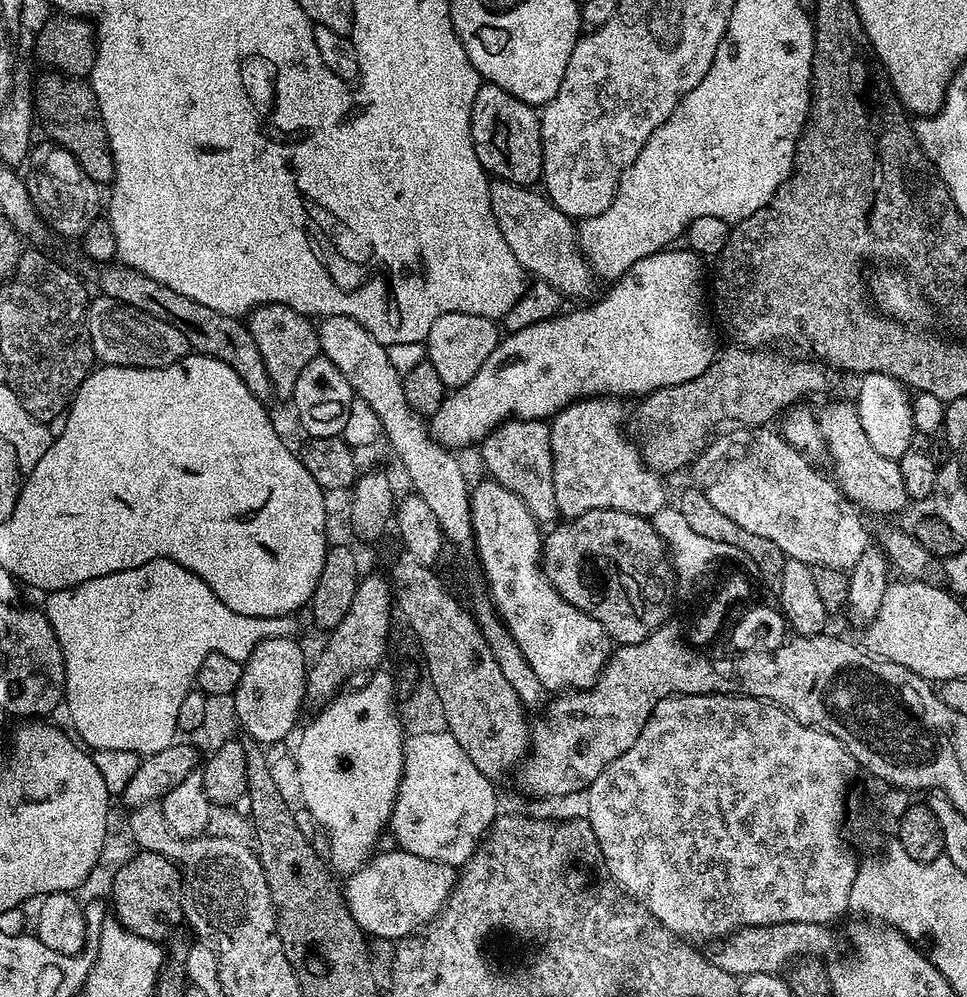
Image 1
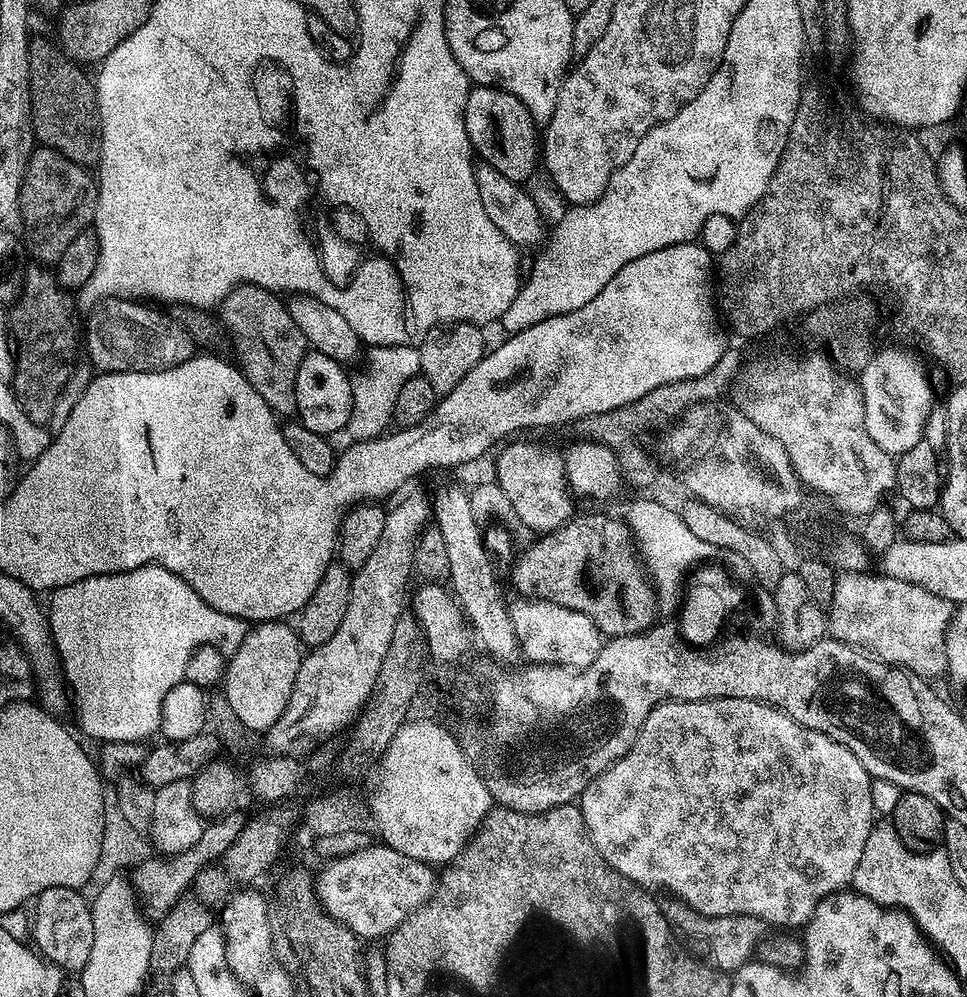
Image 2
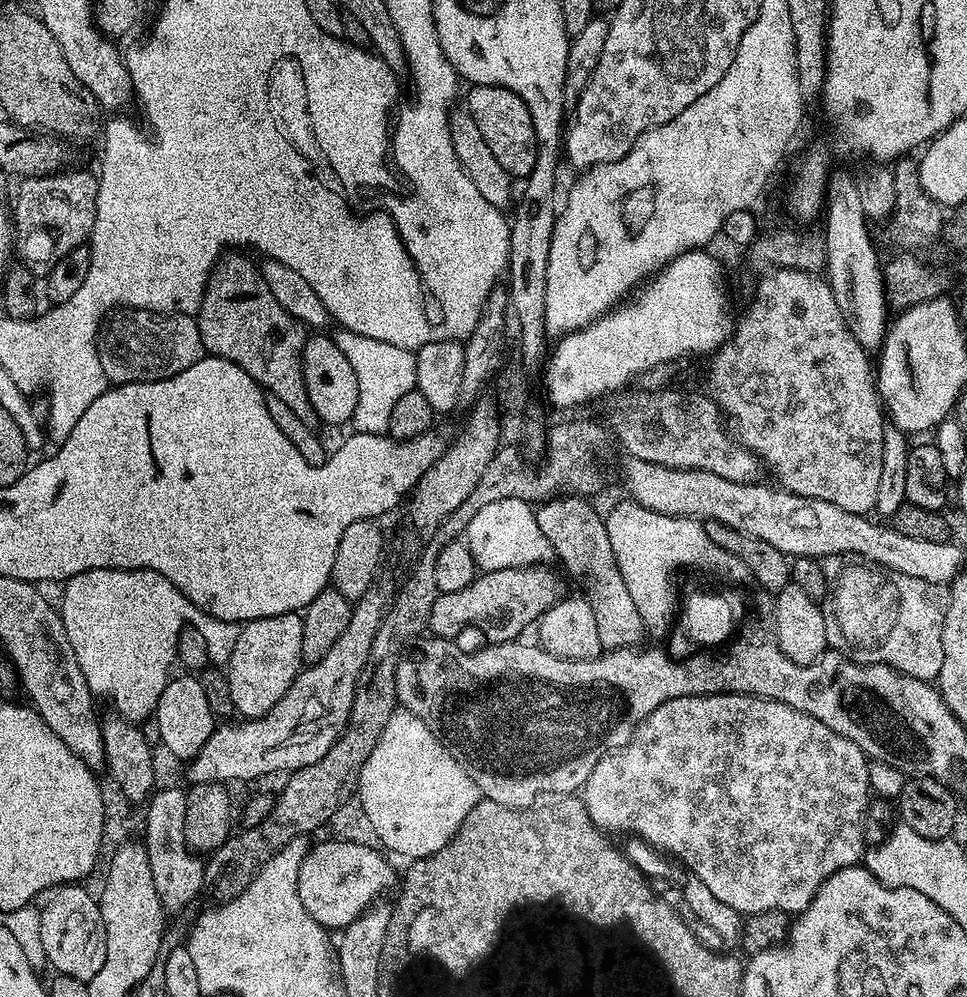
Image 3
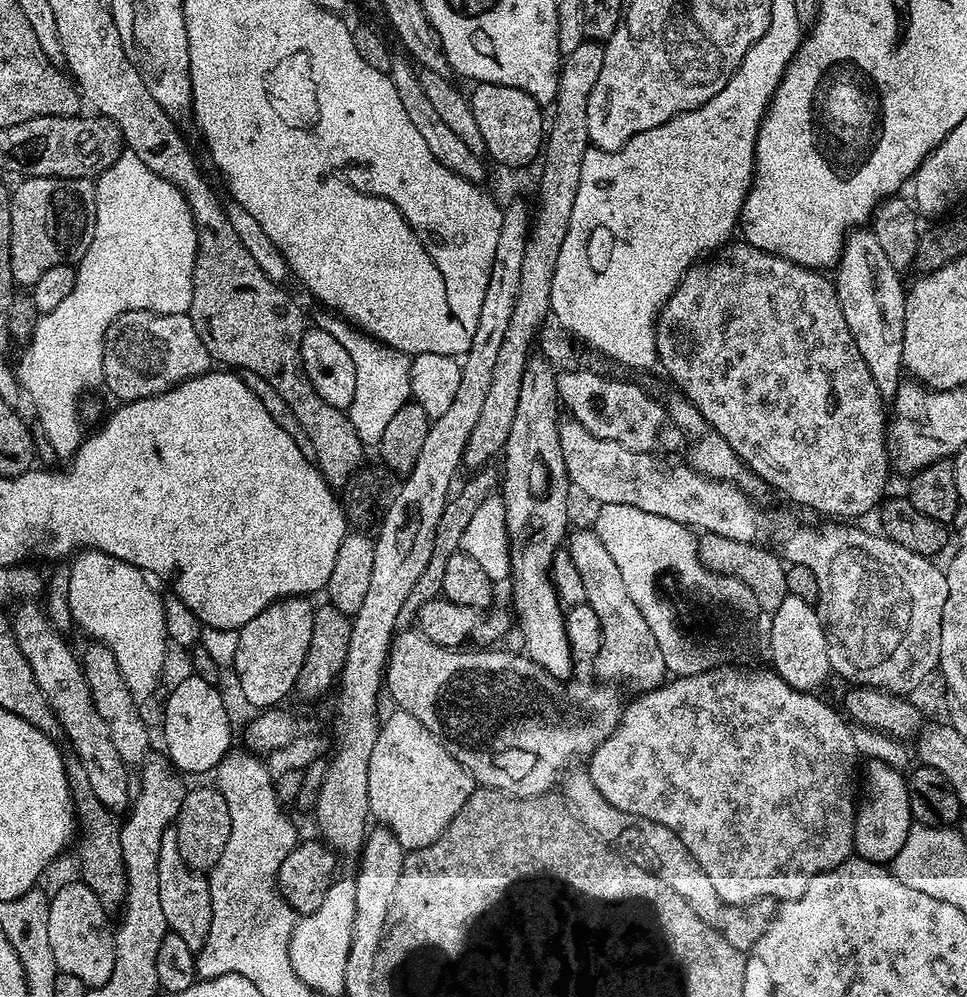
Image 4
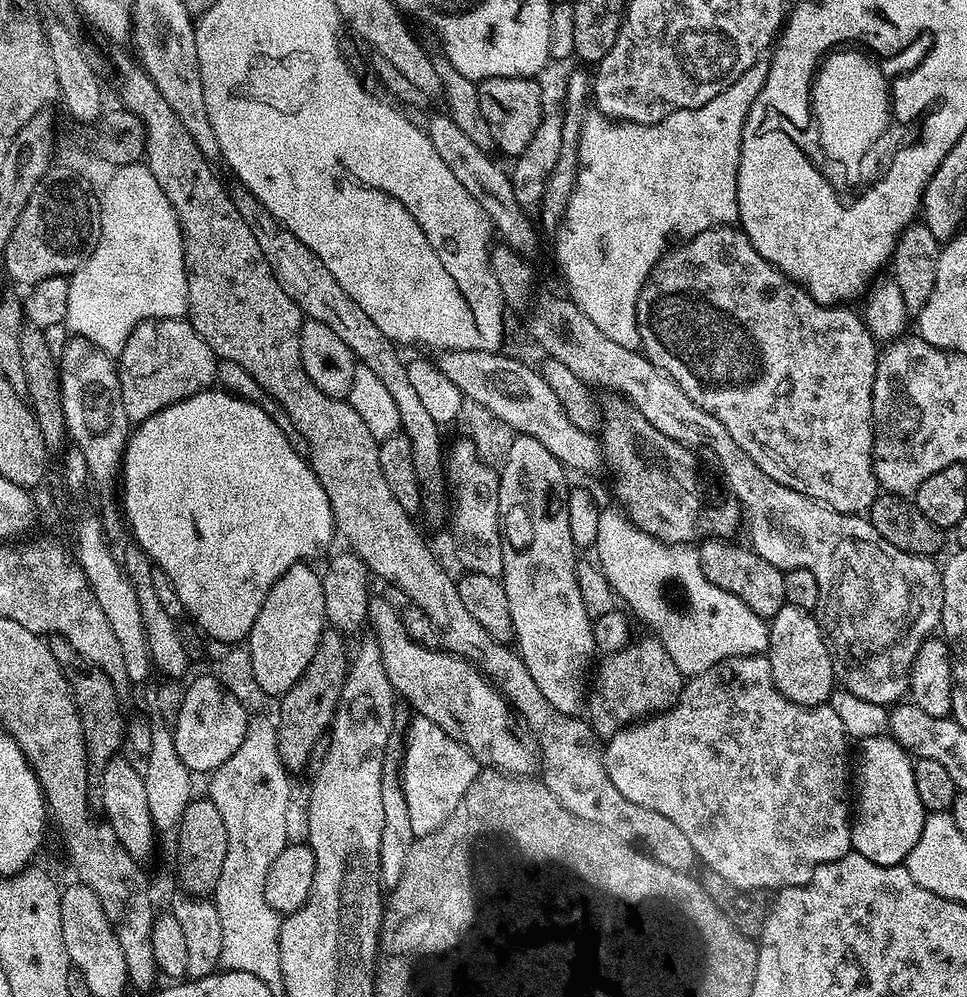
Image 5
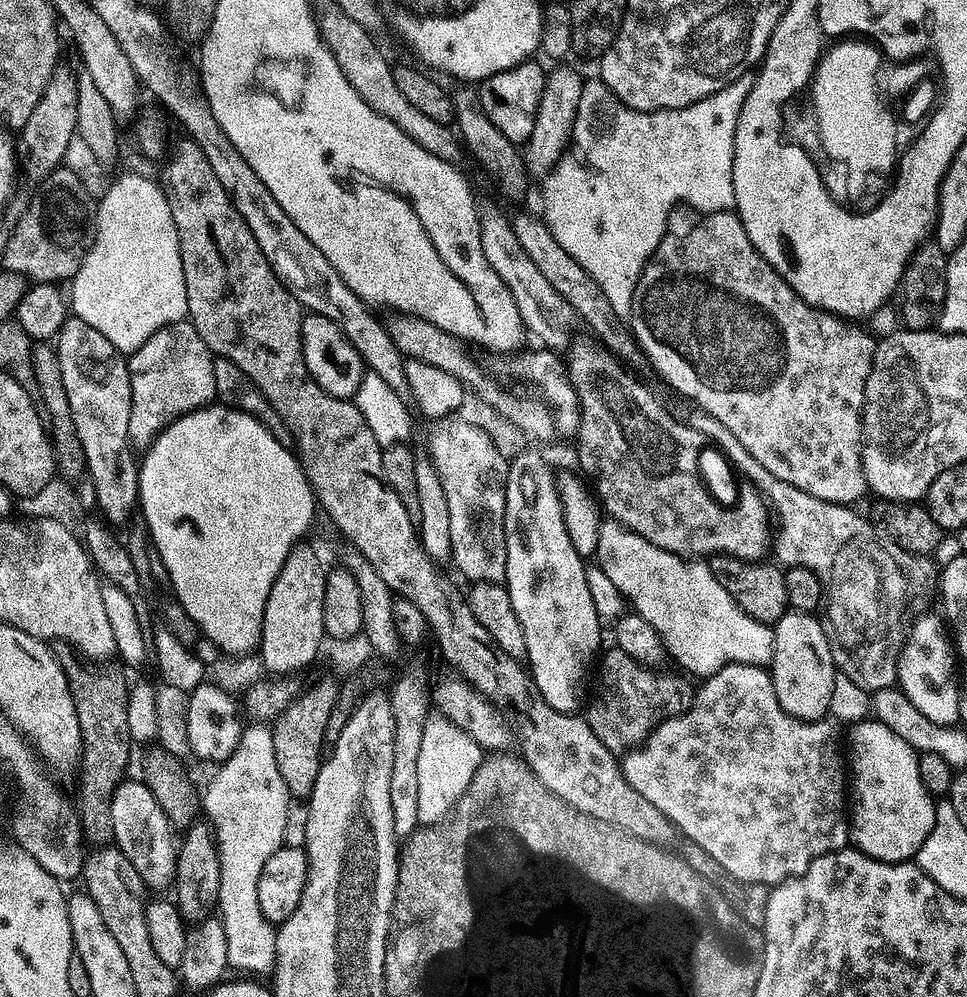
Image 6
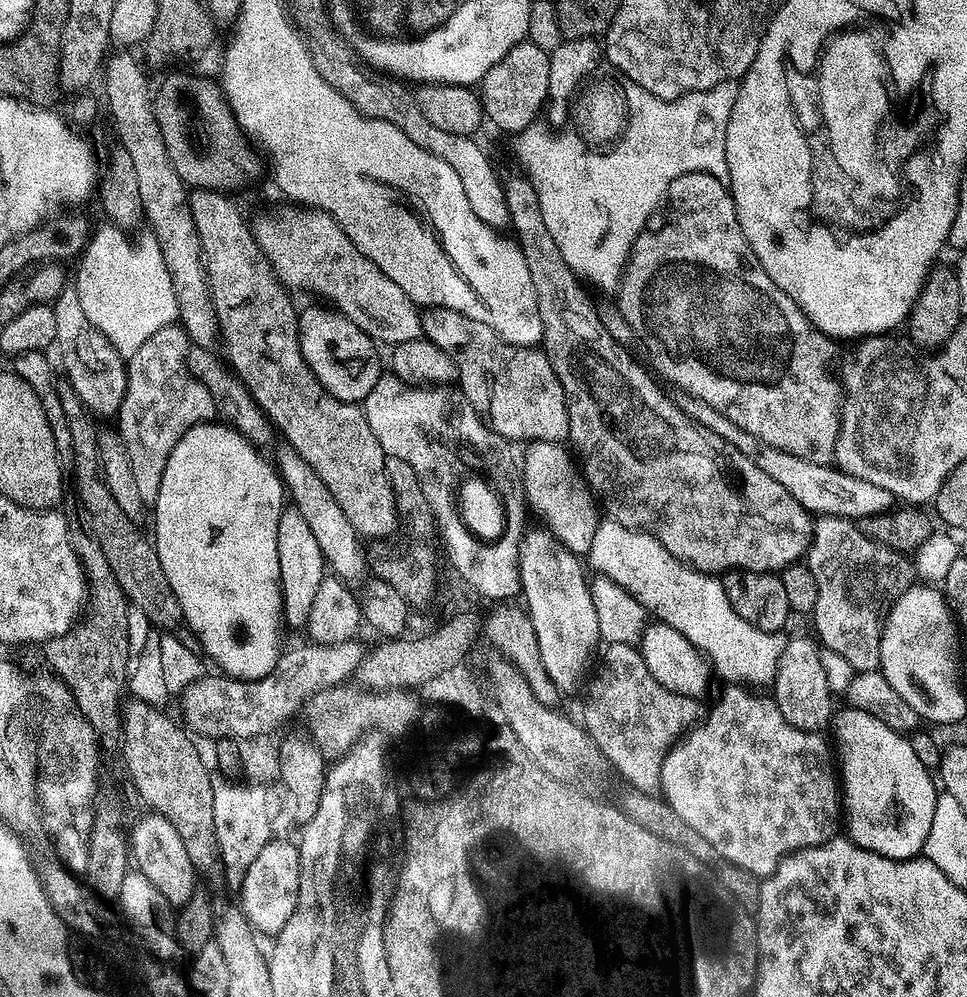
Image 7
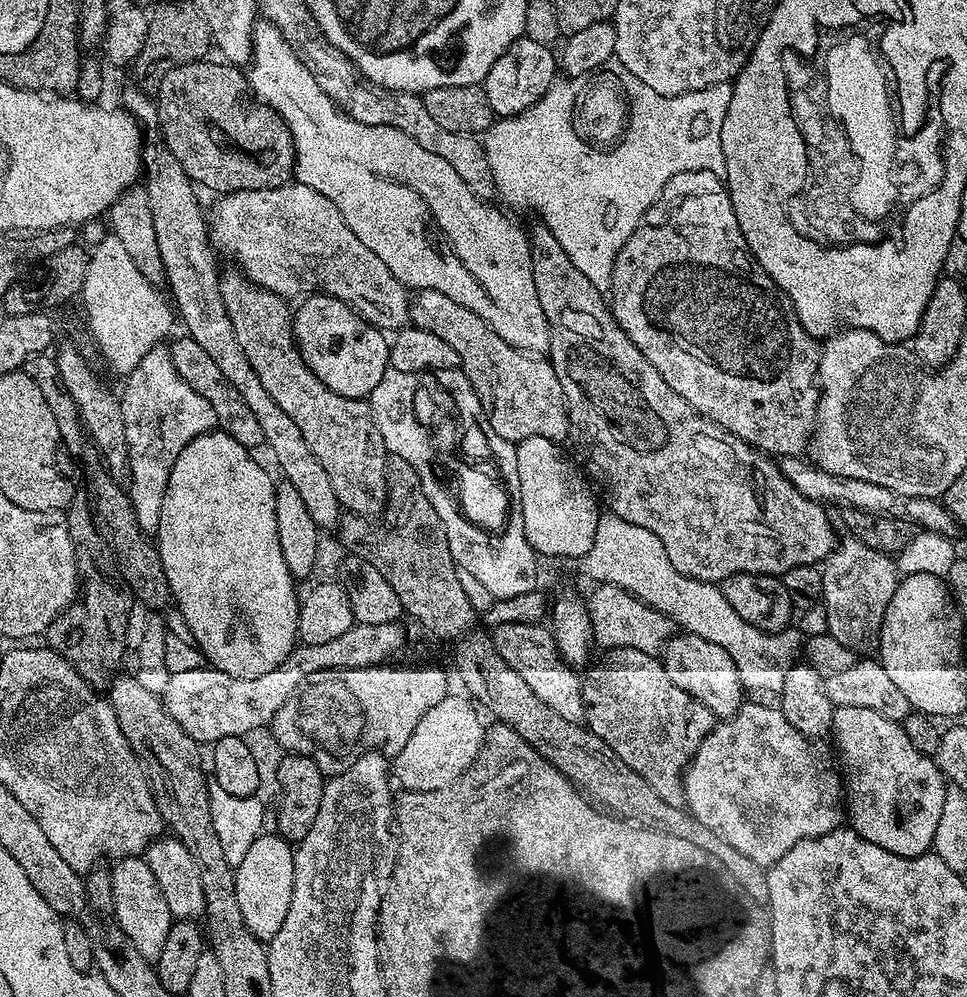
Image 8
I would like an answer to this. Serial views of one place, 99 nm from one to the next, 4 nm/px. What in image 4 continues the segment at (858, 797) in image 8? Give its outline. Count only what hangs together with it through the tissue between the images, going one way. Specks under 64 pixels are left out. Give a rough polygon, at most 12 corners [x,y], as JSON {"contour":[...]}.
{"contour":[[873,760],[852,843],[888,866],[914,827],[903,771]]}

